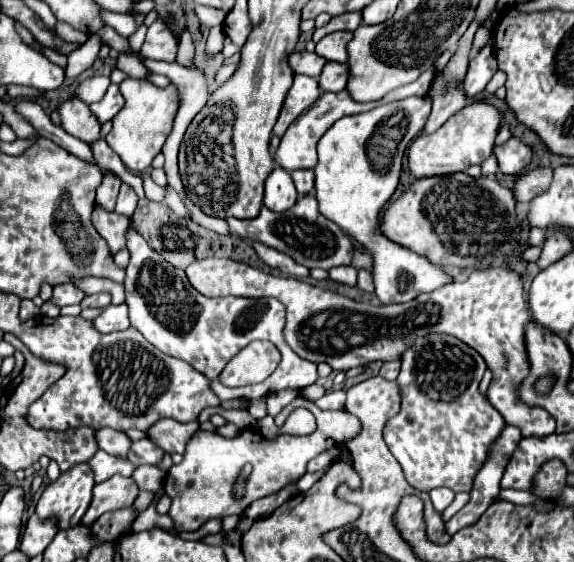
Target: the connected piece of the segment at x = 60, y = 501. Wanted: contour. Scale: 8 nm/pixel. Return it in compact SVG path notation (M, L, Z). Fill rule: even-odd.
M81 463L75 465L71 471L59 475L57 481L47 485L41 493L35 513L39 519L57 519L59 529L69 529L79 525L83 513L91 503L91 489L93 489L93 471L89 465Z

